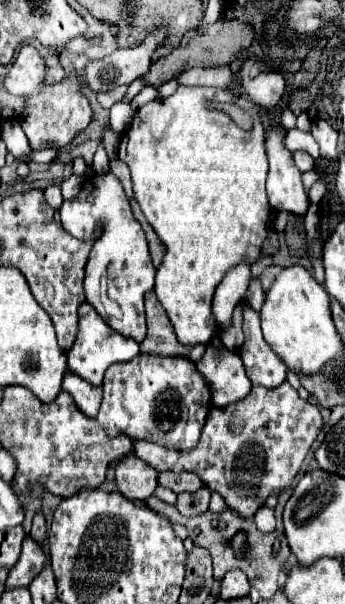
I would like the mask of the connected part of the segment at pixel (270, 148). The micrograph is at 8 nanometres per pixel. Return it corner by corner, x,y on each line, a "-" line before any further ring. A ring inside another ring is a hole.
273,126
267,132
267,156
269,156
269,176
267,176
267,198
269,206
277,212
285,211
305,218
309,208
309,196
301,182
301,172
295,168
293,154
283,146
285,130

